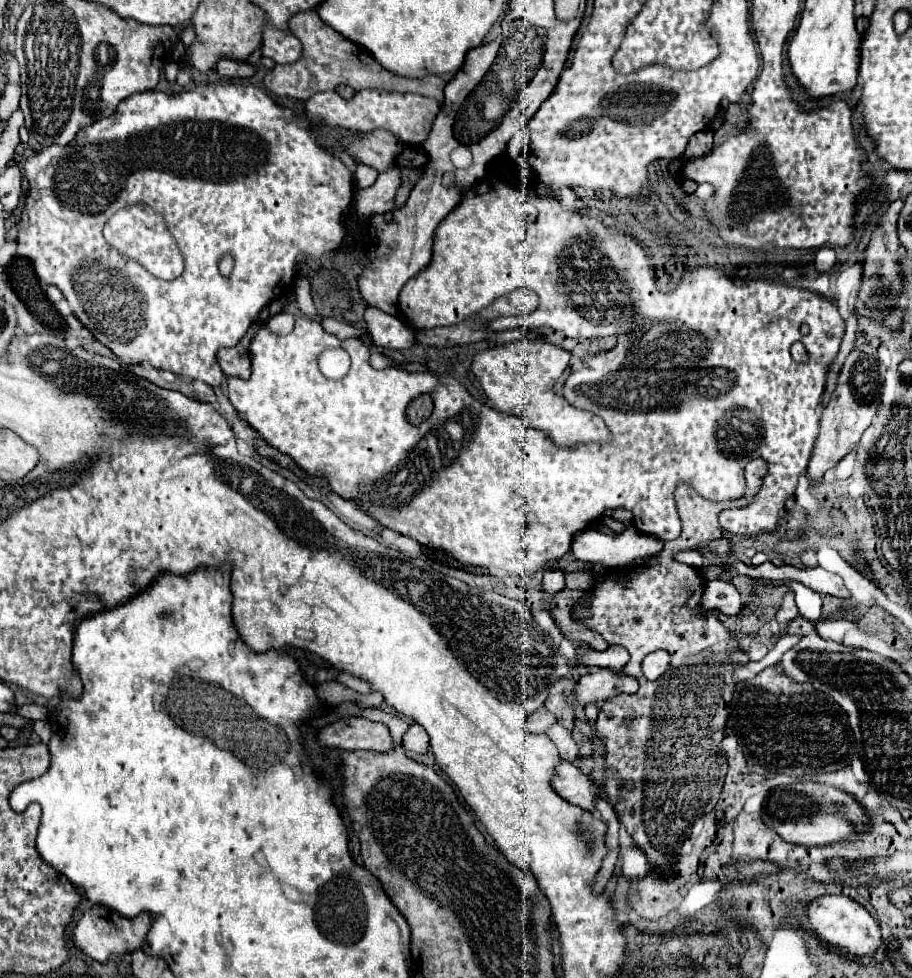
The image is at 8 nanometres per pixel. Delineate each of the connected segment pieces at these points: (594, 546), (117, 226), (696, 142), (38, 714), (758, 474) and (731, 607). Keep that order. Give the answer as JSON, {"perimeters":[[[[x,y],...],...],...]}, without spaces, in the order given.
{"perimeters":[[[[628,527],[621,534],[603,534],[597,530],[583,530],[575,534],[571,552],[577,560],[593,562],[593,564],[619,564],[632,563],[635,558],[655,556],[663,548],[663,542],[645,536],[635,527]]],[[[139,204],[139,206],[125,206],[121,210],[117,210],[105,224],[103,228],[103,236],[105,240],[115,246],[121,254],[135,258],[139,264],[143,264],[147,270],[151,270],[151,274],[155,274],[157,278],[163,280],[173,280],[177,278],[185,264],[183,264],[183,254],[175,242],[175,238],[171,236],[165,218],[155,212],[151,206],[147,204]]],[[[705,130],[705,132],[699,132],[699,134],[691,136],[691,140],[687,144],[687,150],[685,150],[685,162],[707,154],[711,148],[713,148],[713,132],[711,130]]],[[[29,704],[29,706],[19,706],[17,714],[31,718],[31,720],[47,720],[49,708],[47,706],[39,706],[39,704]]],[[[753,460],[747,464],[745,470],[745,478],[747,478],[747,486],[749,486],[749,502],[759,494],[757,490],[761,490],[761,482],[767,474],[767,462],[765,460]]],[[[711,580],[705,584],[703,598],[699,602],[699,610],[707,612],[723,612],[727,616],[737,616],[741,612],[739,592],[731,582]]]]}

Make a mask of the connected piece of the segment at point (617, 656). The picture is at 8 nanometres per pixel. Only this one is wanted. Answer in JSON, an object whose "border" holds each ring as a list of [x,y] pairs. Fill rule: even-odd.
{"border":[[[581,644],[579,660],[585,662],[589,668],[599,666],[599,668],[611,668],[619,672],[629,662],[629,652],[623,646],[609,646],[605,652],[595,652],[587,644]]]}

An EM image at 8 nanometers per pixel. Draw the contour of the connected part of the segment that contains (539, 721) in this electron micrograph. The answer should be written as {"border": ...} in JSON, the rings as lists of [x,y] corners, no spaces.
{"border":[[[541,708],[541,712],[533,712],[527,716],[527,722],[525,722],[525,728],[531,732],[531,734],[543,734],[547,732],[553,724],[557,722],[557,718],[547,712],[545,708]]]}

